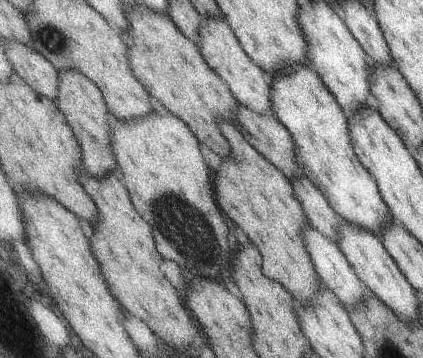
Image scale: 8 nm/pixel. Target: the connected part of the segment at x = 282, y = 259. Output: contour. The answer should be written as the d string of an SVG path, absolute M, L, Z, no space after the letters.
M220 120L218 126L229 143L231 154L222 160L219 170L212 173L216 203L224 216L237 223L258 248L263 274L284 286L299 304L309 304L316 290L323 286L304 243L302 230L307 225L306 216L290 180L243 138L232 121Z

